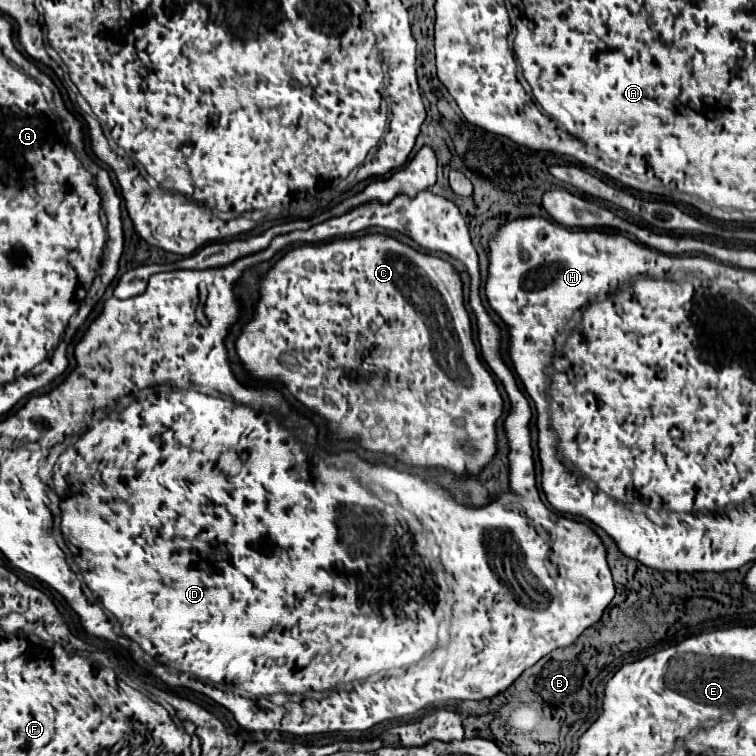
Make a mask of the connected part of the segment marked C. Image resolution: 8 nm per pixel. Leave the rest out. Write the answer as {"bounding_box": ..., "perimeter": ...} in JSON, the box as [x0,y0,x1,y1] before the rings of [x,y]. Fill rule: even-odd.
{"bounding_box":[235,232,503,480],"perimeter":[[[369,232],[369,234],[363,234],[363,236],[337,238],[337,240],[333,240],[333,242],[321,242],[321,244],[315,244],[315,246],[299,246],[299,248],[287,252],[287,254],[285,254],[281,260],[277,260],[275,264],[277,264],[277,266],[269,268],[269,270],[259,278],[259,282],[257,282],[259,300],[257,300],[257,306],[255,306],[253,318],[251,318],[251,322],[247,322],[247,324],[241,328],[241,334],[235,338],[235,354],[237,354],[237,358],[239,358],[239,362],[241,362],[241,368],[245,368],[247,374],[251,372],[253,380],[281,382],[281,384],[283,384],[283,386],[293,394],[295,400],[299,400],[305,408],[313,410],[315,414],[319,414],[319,416],[323,416],[323,418],[327,420],[327,426],[329,426],[329,438],[331,438],[333,442],[341,442],[341,440],[357,440],[359,446],[365,448],[367,452],[383,452],[383,454],[389,454],[389,456],[393,456],[397,462],[403,462],[403,464],[407,464],[407,466],[449,470],[449,472],[453,472],[455,476],[459,476],[461,480],[463,480],[467,474],[471,474],[471,476],[475,476],[475,478],[481,476],[483,470],[493,462],[493,458],[495,458],[495,454],[497,454],[497,420],[499,420],[501,414],[503,414],[503,398],[501,398],[501,394],[499,394],[499,390],[497,390],[497,384],[495,384],[491,372],[485,368],[485,364],[483,364],[483,360],[481,360],[481,356],[479,356],[479,352],[477,352],[477,346],[475,346],[475,342],[473,342],[471,318],[469,318],[469,312],[465,310],[465,300],[463,300],[463,282],[461,282],[461,276],[459,276],[457,268],[453,268],[451,262],[447,262],[447,260],[443,260],[443,258],[437,258],[437,256],[431,256],[431,254],[425,254],[425,252],[419,252],[419,250],[415,250],[415,248],[411,248],[411,246],[407,246],[407,244],[399,242],[397,238],[393,238],[393,236],[389,236],[389,234],[383,234],[383,232]],[[357,370],[363,370],[363,378],[355,374]]]}

